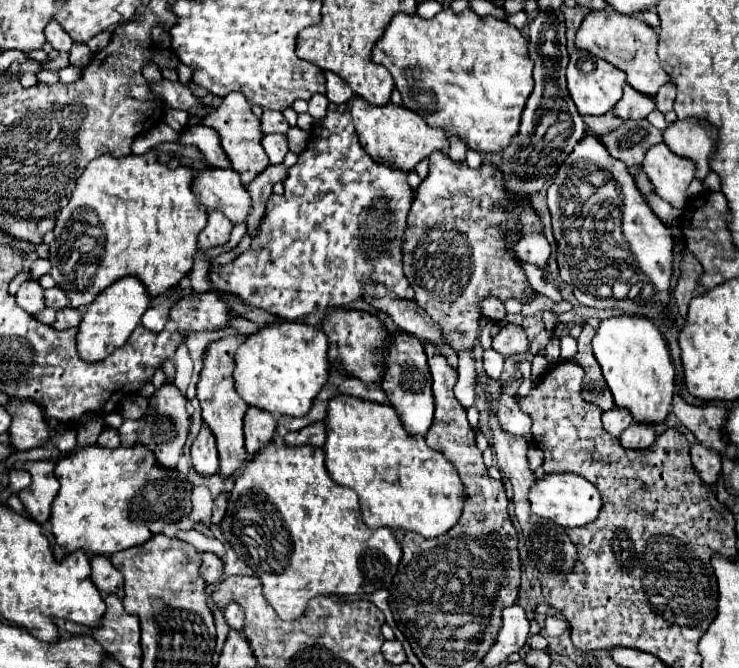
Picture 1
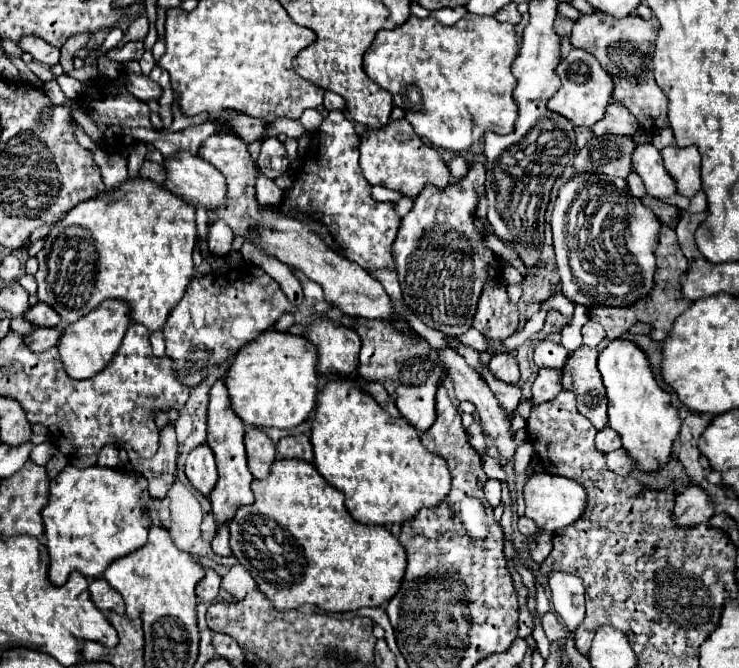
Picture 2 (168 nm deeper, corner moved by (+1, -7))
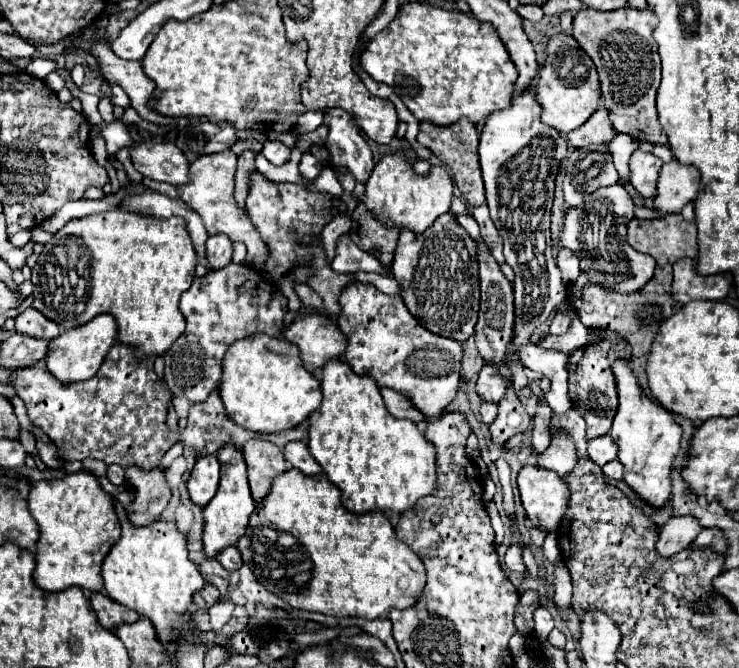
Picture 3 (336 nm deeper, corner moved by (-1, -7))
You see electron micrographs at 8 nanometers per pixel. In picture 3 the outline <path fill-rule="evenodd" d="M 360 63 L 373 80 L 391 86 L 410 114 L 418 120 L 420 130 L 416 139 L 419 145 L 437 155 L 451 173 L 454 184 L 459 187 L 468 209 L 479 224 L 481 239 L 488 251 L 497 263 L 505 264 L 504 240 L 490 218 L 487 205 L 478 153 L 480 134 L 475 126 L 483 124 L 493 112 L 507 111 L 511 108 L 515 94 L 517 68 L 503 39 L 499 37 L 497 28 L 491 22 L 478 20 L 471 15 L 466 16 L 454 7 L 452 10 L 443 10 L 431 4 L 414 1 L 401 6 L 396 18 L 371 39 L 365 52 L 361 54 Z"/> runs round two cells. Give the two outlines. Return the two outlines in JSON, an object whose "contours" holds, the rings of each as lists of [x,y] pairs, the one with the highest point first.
{"contours":[[[[418,1],[400,7],[396,18],[371,39],[360,63],[373,80],[393,88],[419,123],[432,123],[436,127],[452,127],[462,119],[483,124],[493,112],[507,111],[512,105],[518,77],[515,63],[491,22],[466,16],[454,7],[443,10]]],[[[467,119],[459,120],[458,123],[452,124],[452,127],[436,127],[432,123],[420,123],[420,130],[417,133],[417,140],[419,145],[425,146],[432,154],[435,154],[443,162],[442,164],[448,169],[453,177],[454,184],[459,187],[464,201],[468,205],[473,218],[479,224],[481,229],[482,240],[485,242],[488,251],[493,255],[493,258],[500,265],[505,264],[504,258],[504,240],[495,227],[491,218],[489,205],[487,205],[485,183],[481,166],[479,163],[479,138],[480,134],[477,132],[477,126]]]]}

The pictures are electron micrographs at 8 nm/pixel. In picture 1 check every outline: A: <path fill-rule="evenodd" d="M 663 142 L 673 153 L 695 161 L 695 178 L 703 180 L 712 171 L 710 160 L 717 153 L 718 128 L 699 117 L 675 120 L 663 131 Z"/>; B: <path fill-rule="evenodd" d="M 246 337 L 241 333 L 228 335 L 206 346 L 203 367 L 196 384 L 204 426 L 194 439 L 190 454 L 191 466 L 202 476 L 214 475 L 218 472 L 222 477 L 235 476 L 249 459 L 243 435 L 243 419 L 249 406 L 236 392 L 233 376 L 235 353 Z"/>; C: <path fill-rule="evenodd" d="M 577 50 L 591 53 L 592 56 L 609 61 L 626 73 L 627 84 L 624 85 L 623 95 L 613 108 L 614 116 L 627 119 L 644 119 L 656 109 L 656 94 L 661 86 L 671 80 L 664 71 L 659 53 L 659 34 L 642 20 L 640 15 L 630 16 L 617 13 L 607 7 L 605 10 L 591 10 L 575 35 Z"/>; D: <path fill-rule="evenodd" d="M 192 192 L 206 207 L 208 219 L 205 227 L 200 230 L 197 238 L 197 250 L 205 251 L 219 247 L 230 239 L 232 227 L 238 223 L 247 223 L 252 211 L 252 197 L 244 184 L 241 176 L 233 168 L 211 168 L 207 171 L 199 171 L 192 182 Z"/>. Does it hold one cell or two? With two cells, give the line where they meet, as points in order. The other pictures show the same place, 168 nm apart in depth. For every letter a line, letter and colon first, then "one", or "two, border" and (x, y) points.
A: one
B: two, border (204, 424), (210, 429), (214, 437), (219, 458), (219, 471)
C: two, border (627, 84), (629, 83), (645, 95), (654, 96)
D: two, border (208, 212), (210, 210), (219, 210), (234, 224)

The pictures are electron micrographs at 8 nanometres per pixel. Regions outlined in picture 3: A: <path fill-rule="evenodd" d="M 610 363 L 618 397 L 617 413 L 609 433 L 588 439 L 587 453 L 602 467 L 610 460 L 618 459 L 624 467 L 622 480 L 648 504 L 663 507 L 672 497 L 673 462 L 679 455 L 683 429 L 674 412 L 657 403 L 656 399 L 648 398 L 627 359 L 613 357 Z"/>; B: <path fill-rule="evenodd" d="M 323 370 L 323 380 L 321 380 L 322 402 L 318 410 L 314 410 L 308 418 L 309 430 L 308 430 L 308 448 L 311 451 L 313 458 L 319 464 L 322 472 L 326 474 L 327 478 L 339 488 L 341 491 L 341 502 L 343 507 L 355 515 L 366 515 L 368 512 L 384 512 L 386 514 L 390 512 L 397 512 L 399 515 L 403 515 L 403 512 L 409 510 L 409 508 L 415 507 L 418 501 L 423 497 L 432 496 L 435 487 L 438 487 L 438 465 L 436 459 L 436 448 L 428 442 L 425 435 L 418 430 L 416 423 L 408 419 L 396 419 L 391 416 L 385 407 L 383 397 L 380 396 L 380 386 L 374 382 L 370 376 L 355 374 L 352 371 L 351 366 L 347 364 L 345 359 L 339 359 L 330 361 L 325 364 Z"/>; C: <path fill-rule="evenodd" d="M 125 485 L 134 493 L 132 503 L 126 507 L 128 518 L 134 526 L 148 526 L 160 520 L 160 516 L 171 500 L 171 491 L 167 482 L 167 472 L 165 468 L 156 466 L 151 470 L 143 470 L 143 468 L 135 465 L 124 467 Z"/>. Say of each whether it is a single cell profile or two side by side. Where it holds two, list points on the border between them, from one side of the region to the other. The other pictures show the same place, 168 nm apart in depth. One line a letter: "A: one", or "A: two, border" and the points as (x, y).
A: two, border (607, 433), (614, 439), (618, 447), (618, 458)
B: one
C: one

